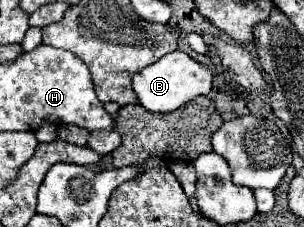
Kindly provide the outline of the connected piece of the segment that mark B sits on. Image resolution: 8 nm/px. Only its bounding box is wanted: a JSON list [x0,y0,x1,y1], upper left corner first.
[133,51,213,113]

